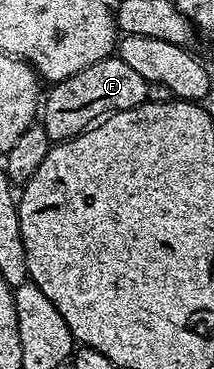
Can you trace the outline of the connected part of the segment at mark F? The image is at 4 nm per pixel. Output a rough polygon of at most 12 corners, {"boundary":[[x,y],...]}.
{"boundary":[[118,57],[54,84],[41,103],[52,141],[147,102]]}

